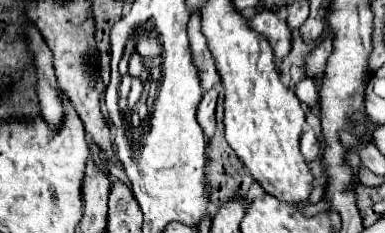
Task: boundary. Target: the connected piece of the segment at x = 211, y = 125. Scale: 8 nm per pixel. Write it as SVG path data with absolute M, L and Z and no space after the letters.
M211 89L211 91L203 93L203 99L197 109L197 121L207 139L213 137L213 133L215 133L215 105L217 105L217 91Z

